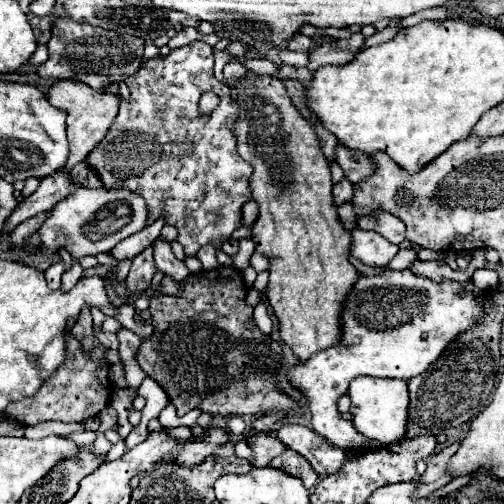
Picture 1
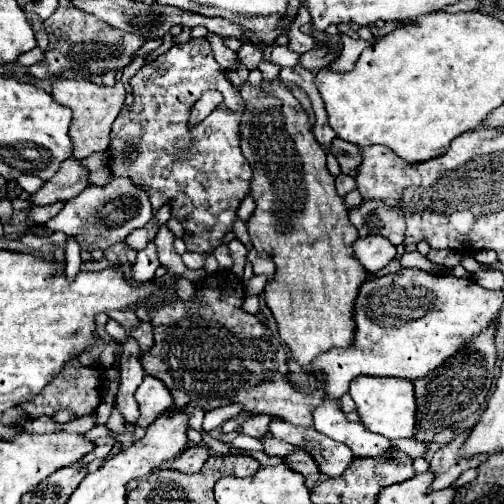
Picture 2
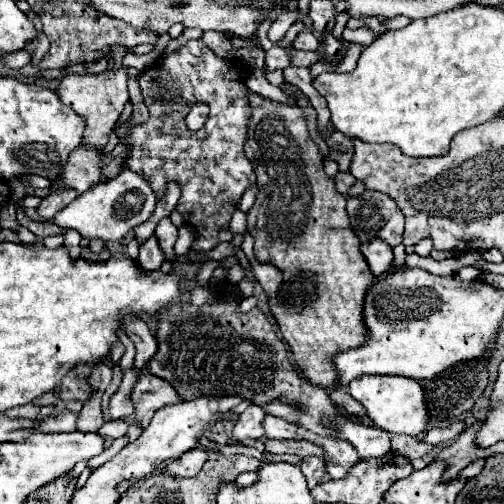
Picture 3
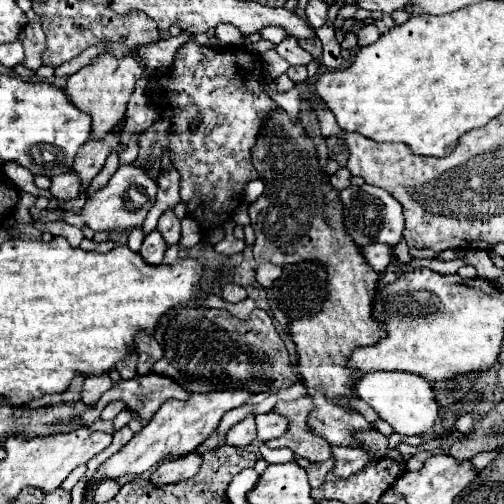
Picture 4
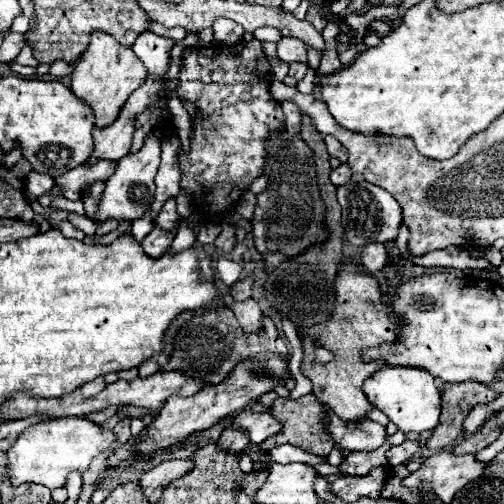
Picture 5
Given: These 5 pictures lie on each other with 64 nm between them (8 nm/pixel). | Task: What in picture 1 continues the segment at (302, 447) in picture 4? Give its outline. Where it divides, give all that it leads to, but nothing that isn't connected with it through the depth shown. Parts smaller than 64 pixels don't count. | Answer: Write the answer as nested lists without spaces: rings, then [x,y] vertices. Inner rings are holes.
[[[248,438],[250,448],[254,450],[254,458],[250,458],[250,462],[260,468],[260,466],[268,466],[272,458],[280,456],[288,446],[280,444],[278,438]]]

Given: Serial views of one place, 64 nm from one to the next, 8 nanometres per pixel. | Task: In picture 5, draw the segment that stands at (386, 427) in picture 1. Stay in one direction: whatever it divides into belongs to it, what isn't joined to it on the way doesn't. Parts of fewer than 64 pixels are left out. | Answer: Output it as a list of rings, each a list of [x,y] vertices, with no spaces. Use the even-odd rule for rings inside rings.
[[[386,366],[364,382],[364,394],[380,408],[404,434],[434,430],[442,416],[442,398],[430,372],[412,366]]]

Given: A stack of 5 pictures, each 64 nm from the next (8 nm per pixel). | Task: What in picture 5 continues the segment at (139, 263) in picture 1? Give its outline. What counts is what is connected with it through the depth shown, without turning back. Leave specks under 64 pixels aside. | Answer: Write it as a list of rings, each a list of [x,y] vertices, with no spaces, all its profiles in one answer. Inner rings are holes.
[[[154,226],[154,230],[142,240],[144,252],[148,252],[148,254],[152,254],[152,256],[162,256],[164,250],[170,248],[174,236],[176,236],[174,230],[164,230],[164,228],[160,228],[160,226]]]

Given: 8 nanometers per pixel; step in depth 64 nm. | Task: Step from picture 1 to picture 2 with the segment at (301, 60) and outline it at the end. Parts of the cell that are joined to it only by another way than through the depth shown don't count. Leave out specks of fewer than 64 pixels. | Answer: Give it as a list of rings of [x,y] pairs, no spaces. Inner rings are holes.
[[[276,46],[272,52],[270,52],[270,60],[290,60],[292,66],[298,62],[298,54],[288,50],[286,46]]]

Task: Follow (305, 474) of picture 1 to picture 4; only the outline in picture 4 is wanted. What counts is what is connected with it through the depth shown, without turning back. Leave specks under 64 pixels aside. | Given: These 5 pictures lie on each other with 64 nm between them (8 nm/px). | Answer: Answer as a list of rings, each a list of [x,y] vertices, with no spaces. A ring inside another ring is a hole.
[[[331,457],[324,462],[313,462],[306,468],[308,480],[312,488],[320,488],[325,481],[327,473],[333,468],[334,459]]]

